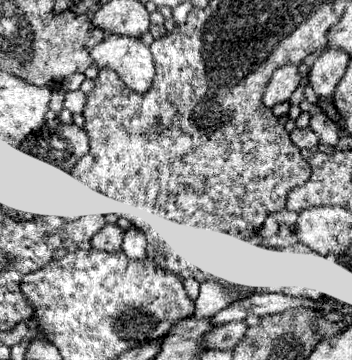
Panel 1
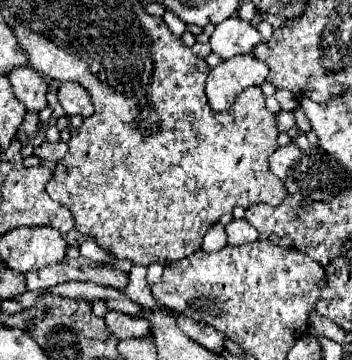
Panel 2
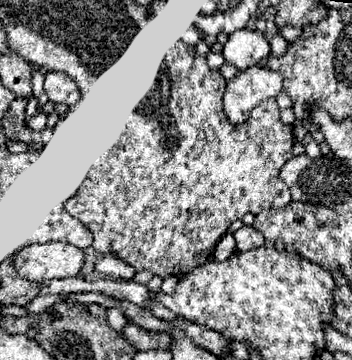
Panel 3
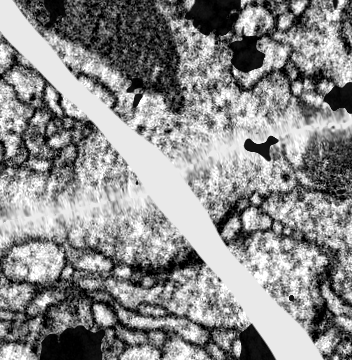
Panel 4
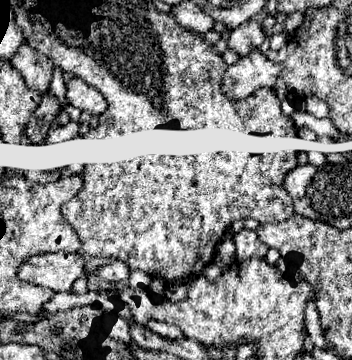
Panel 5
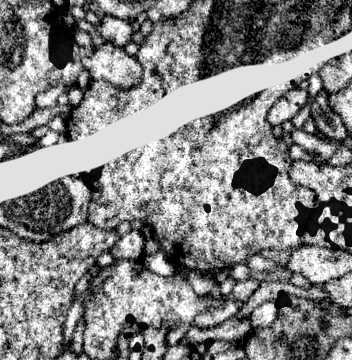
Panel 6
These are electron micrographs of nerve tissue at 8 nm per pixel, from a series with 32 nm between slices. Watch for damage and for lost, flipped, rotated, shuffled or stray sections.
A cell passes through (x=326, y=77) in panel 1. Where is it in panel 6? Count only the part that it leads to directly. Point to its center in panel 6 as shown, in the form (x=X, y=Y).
(x=335, y=75)

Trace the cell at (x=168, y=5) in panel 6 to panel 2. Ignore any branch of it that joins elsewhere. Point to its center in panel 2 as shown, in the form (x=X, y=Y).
(x=173, y=22)

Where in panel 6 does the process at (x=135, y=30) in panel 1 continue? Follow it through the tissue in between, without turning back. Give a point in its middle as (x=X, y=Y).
(x=119, y=32)

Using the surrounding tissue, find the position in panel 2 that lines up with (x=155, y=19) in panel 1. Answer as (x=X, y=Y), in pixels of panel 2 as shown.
(x=204, y=41)

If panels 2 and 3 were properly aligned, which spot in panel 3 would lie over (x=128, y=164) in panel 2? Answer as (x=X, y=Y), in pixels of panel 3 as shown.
(x=149, y=183)

